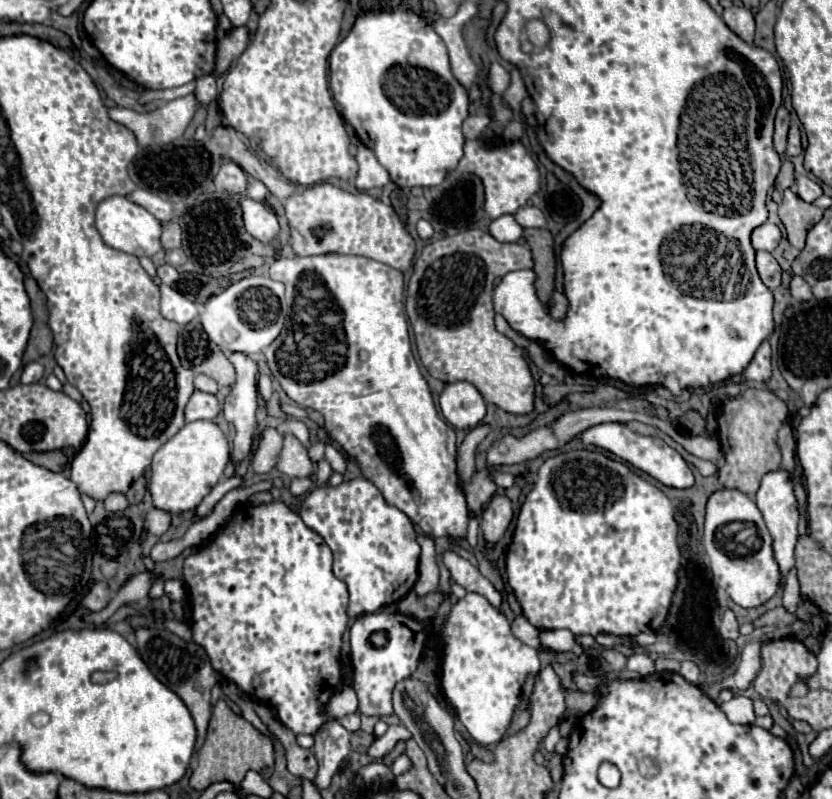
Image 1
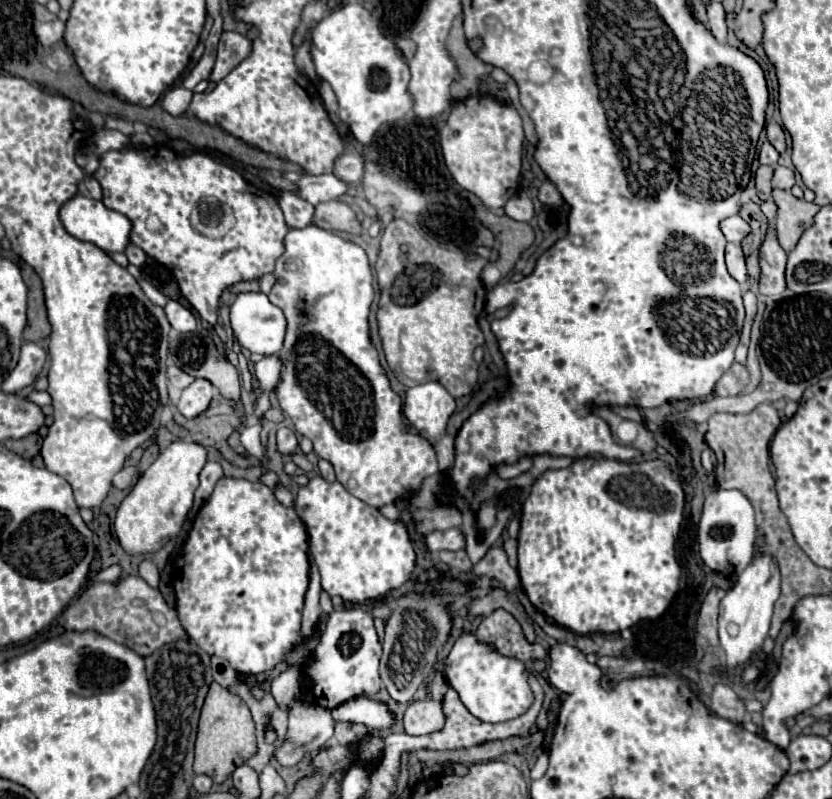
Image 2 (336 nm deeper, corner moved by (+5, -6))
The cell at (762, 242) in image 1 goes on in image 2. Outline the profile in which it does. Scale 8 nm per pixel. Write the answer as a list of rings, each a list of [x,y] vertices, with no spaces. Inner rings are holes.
[[[729,216],[721,222],[721,232],[727,238],[727,242],[739,244],[749,234],[749,224],[741,216]]]

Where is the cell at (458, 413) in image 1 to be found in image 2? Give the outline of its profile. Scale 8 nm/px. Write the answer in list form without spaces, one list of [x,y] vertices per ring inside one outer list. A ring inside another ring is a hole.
[[[425,382],[425,384],[413,386],[405,392],[403,414],[411,422],[411,426],[415,426],[419,430],[419,434],[423,434],[433,444],[441,472],[447,472],[453,464],[453,440],[451,440],[451,436],[447,436],[447,430],[445,430],[447,420],[453,412],[455,412],[455,400],[439,382]]]

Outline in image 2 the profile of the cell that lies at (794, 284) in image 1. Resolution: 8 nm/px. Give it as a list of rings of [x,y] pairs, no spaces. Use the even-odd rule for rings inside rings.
[[[767,200],[761,204],[763,214],[767,216],[767,236],[759,248],[759,266],[761,266],[761,278],[759,278],[759,292],[773,296],[785,292],[785,262],[787,252],[777,242],[775,234],[775,214],[777,204],[773,200]]]

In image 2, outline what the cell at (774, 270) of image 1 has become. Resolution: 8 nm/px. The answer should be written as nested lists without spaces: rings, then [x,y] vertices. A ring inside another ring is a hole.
[[[727,244],[725,246],[725,264],[727,264],[727,270],[729,274],[739,282],[739,284],[745,284],[747,280],[747,266],[745,266],[745,256],[743,256],[743,250],[739,244]]]

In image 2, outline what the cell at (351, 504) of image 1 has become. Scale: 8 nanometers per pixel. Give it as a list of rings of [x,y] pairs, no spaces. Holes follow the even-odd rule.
[[[315,476],[303,486],[295,498],[297,516],[303,520],[309,534],[309,550],[315,558],[315,564],[321,574],[321,586],[329,596],[341,596],[345,602],[361,602],[369,598],[383,596],[391,588],[399,588],[411,578],[415,568],[415,550],[409,538],[409,526],[405,522],[393,522],[379,514],[379,510],[363,504],[359,498],[351,496],[343,484],[325,482],[321,476]]]

